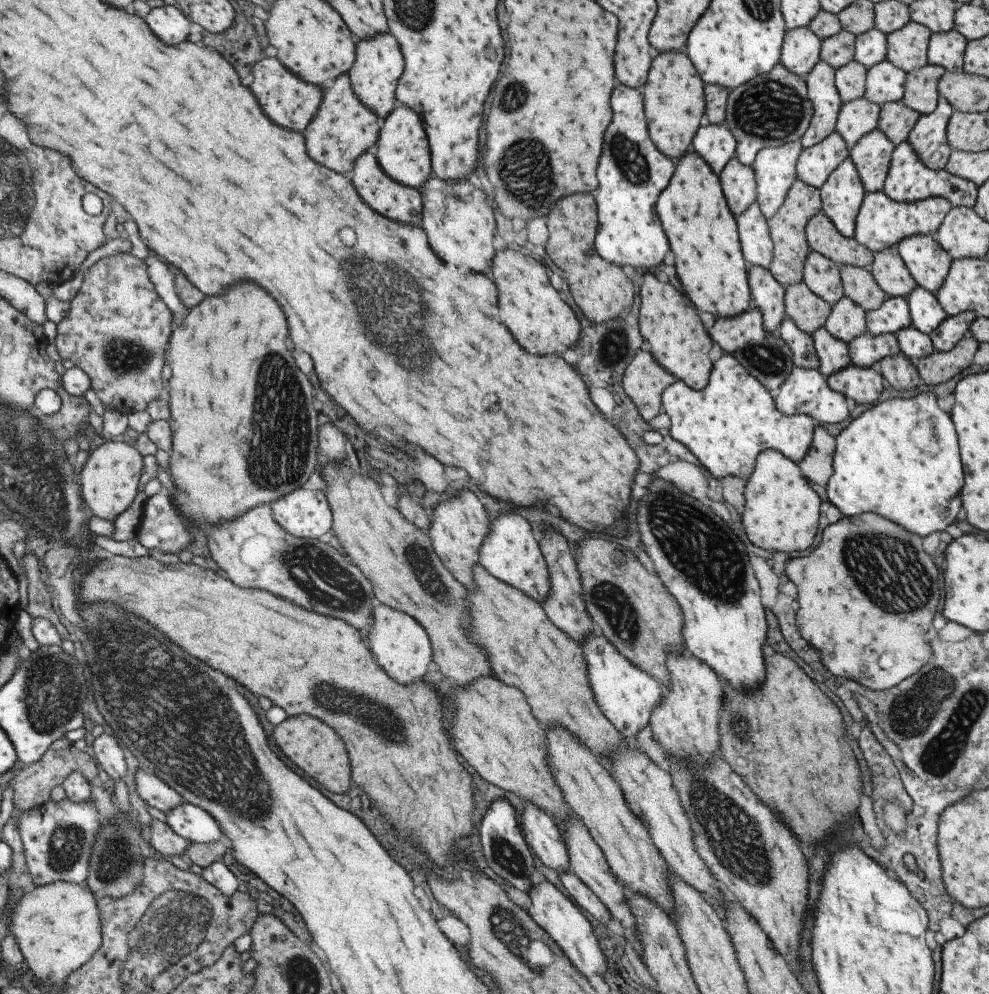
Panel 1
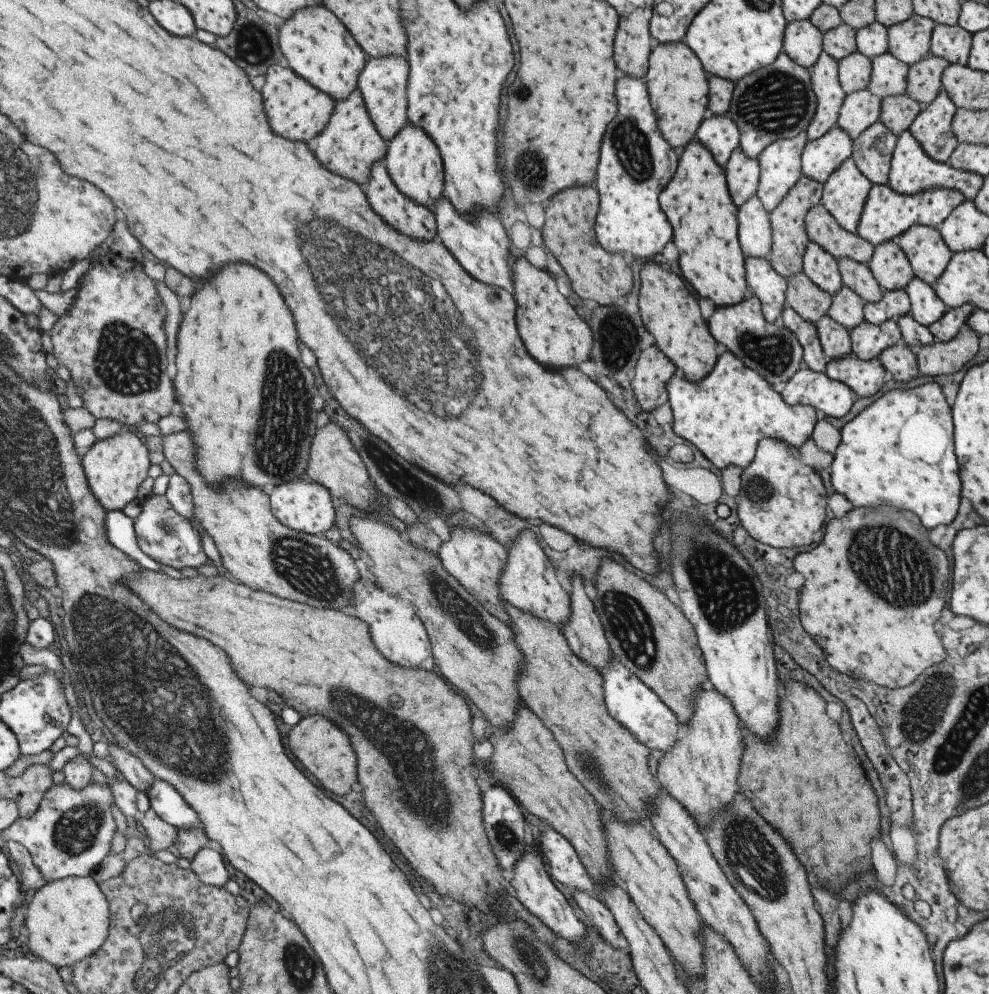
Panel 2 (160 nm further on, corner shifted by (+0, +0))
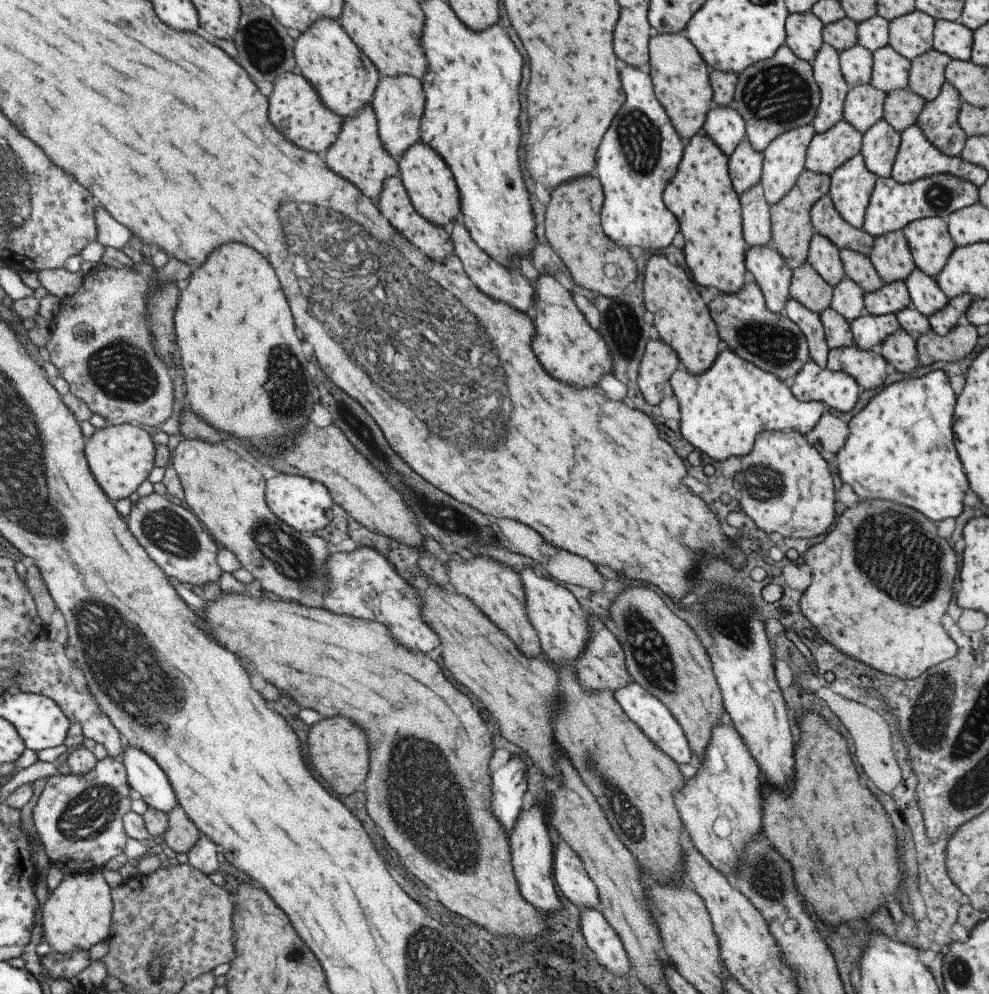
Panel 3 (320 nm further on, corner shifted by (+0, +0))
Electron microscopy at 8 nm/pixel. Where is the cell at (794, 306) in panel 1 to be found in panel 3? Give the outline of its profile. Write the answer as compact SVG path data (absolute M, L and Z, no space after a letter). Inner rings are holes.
M805 262L792 270L788 296L805 308L819 314L830 306L831 295L832 287L813 270L809 263Z

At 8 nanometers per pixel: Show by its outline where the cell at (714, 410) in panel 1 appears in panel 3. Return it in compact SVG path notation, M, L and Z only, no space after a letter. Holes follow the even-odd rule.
M729 349L718 352L711 366L701 374L694 375L687 372L686 368L676 368L669 377L669 384L672 395L678 402L681 436L694 448L719 462L730 456L745 456L753 446L755 435L761 431L797 431L805 436L819 420L825 408L819 401L797 400L783 381L739 358Z

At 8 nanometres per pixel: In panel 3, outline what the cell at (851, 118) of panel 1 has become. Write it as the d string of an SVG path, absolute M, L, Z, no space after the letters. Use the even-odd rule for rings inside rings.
M867 83L850 87L842 104L842 118L863 134L882 118L884 92Z

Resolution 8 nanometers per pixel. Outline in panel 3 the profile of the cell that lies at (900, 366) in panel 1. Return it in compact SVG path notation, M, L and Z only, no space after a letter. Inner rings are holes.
M901 328L886 336L877 349L894 370L907 374L917 366L916 341Z

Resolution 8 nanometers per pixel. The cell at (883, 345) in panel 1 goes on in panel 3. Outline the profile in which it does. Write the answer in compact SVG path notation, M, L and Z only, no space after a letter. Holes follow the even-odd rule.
M863 312L849 322L855 346L863 350L877 349L882 340L899 329L897 317L893 313L872 315Z

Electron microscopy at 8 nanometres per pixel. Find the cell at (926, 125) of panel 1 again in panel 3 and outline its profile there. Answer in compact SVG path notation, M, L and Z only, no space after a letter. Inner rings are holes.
M945 80L939 94L933 100L924 102L916 120L917 126L923 131L925 138L945 156L957 156L966 141L966 134L957 124L960 103L959 93Z

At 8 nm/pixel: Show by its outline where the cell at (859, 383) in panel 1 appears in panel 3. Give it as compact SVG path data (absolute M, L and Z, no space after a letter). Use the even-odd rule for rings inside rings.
M852 344L848 347L831 349L826 354L826 369L843 371L851 375L860 389L877 388L887 375L886 360L878 349L863 350Z

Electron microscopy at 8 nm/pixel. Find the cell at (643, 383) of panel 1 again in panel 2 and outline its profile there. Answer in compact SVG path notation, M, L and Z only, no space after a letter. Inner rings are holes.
M654 345L639 354L629 386L636 404L643 411L651 412L667 401L665 386L675 369L671 360Z

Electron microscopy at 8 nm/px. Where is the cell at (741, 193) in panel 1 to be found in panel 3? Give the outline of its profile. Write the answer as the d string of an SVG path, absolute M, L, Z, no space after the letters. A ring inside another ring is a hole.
M745 136L728 156L728 175L738 195L760 182L762 160L762 151L756 151Z

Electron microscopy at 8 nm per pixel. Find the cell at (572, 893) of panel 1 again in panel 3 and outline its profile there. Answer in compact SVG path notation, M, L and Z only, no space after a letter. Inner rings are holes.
M598 909L581 910L579 928L589 950L607 972L619 977L629 974L630 960L621 941Z

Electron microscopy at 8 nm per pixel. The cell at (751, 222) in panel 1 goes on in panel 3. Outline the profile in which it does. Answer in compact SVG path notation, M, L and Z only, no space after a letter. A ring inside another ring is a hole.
M757 183L738 195L741 207L742 237L748 247L769 245L770 205L764 199L762 186Z

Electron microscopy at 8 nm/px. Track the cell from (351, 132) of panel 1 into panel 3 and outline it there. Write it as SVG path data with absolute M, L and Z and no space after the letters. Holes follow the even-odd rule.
M371 104L366 105L354 117L345 117L339 134L325 151L327 168L354 184L367 198L375 202L381 192L383 181L398 176L398 164L381 144L378 137L376 116Z

